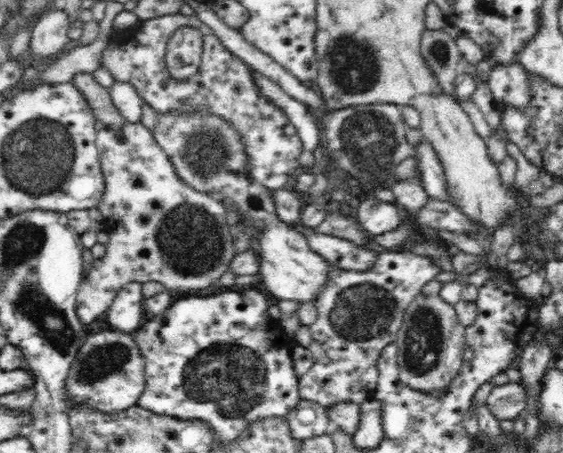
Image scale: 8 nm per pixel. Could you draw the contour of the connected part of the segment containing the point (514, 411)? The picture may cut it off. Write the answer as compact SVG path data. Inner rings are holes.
M520 382L496 385L487 397L487 407L498 420L521 418L526 404L526 389Z

